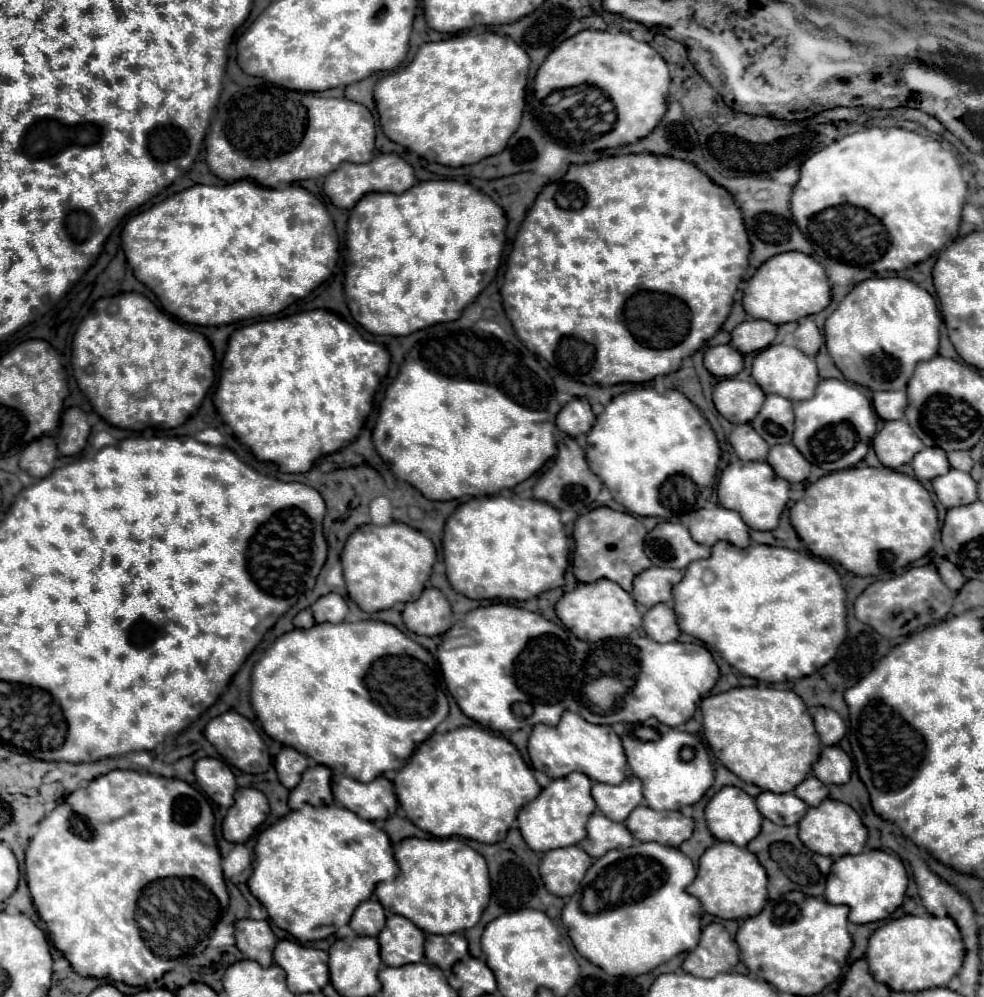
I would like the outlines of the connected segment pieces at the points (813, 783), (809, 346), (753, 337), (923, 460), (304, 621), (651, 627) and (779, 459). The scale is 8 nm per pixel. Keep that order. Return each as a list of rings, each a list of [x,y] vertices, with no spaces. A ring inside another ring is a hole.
[[[807,776],[797,788],[795,794],[807,804],[807,806],[819,806],[827,796],[829,796],[829,788],[815,776]]]
[[[809,318],[799,320],[799,326],[793,332],[793,338],[795,338],[795,346],[807,356],[815,356],[823,346],[823,334],[815,326],[815,322]]]
[[[745,320],[731,332],[731,346],[741,354],[767,348],[777,334],[777,326],[767,320]]]
[[[925,448],[917,452],[911,466],[919,480],[933,480],[935,476],[943,476],[951,470],[947,454],[941,448]]]
[[[307,608],[307,610],[303,610],[303,612],[299,612],[295,618],[293,618],[293,624],[297,626],[297,628],[311,628],[313,624],[315,624],[315,620],[313,620],[313,614],[311,614],[311,610]]]
[[[655,604],[643,616],[643,628],[655,642],[673,642],[681,634],[675,612],[669,604]]]
[[[777,444],[769,450],[767,462],[775,468],[775,476],[783,476],[787,482],[803,482],[809,478],[811,464],[793,444]]]

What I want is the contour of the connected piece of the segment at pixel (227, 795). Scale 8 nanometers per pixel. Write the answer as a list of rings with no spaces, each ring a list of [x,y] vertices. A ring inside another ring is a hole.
[[[201,758],[195,762],[197,784],[205,794],[219,806],[229,808],[233,804],[233,794],[237,790],[235,776],[231,768],[219,758]]]

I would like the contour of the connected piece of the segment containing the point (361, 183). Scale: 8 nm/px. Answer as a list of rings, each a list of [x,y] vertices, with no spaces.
[[[379,154],[367,164],[341,164],[335,172],[331,172],[325,178],[323,192],[331,198],[331,202],[337,208],[353,208],[361,196],[367,192],[393,192],[393,194],[403,194],[415,184],[415,174],[413,168],[397,154]]]

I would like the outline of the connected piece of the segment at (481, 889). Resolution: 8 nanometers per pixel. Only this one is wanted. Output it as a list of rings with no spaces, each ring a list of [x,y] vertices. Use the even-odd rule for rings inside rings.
[[[405,838],[395,848],[395,860],[399,864],[399,876],[393,882],[375,886],[375,894],[387,912],[409,918],[417,928],[421,928],[427,934],[453,934],[467,930],[479,922],[491,898],[491,882],[489,882],[487,862],[471,846],[455,838],[447,838],[447,840]]]

